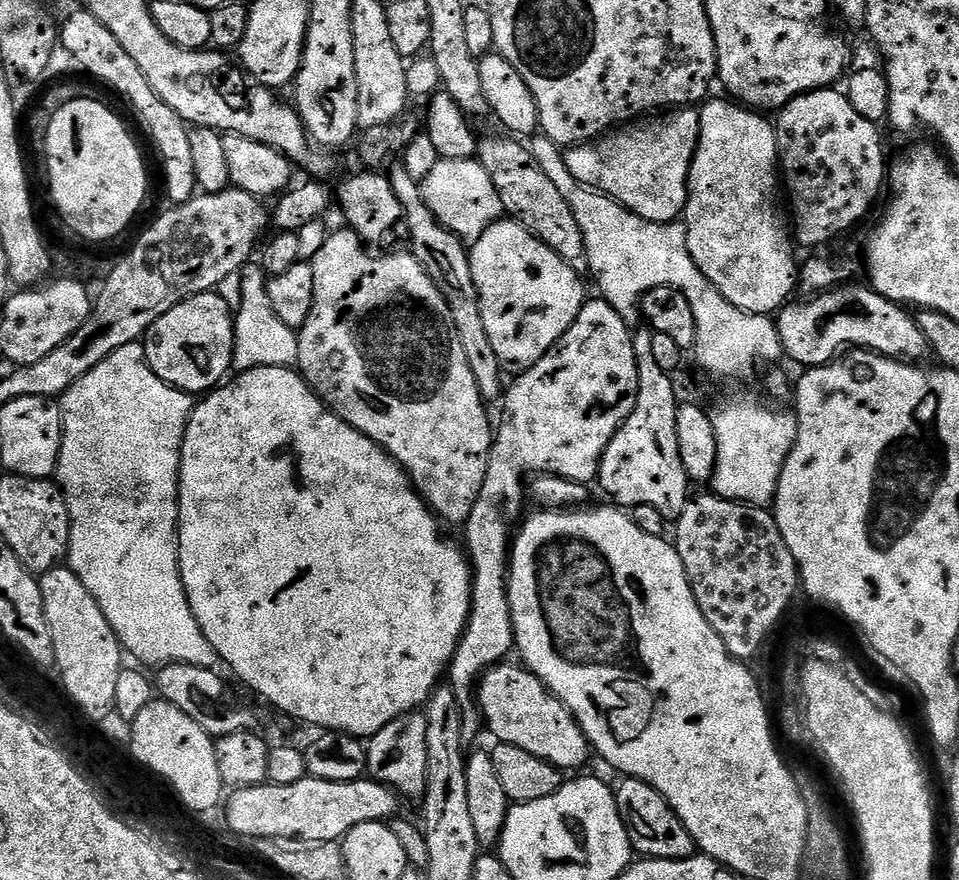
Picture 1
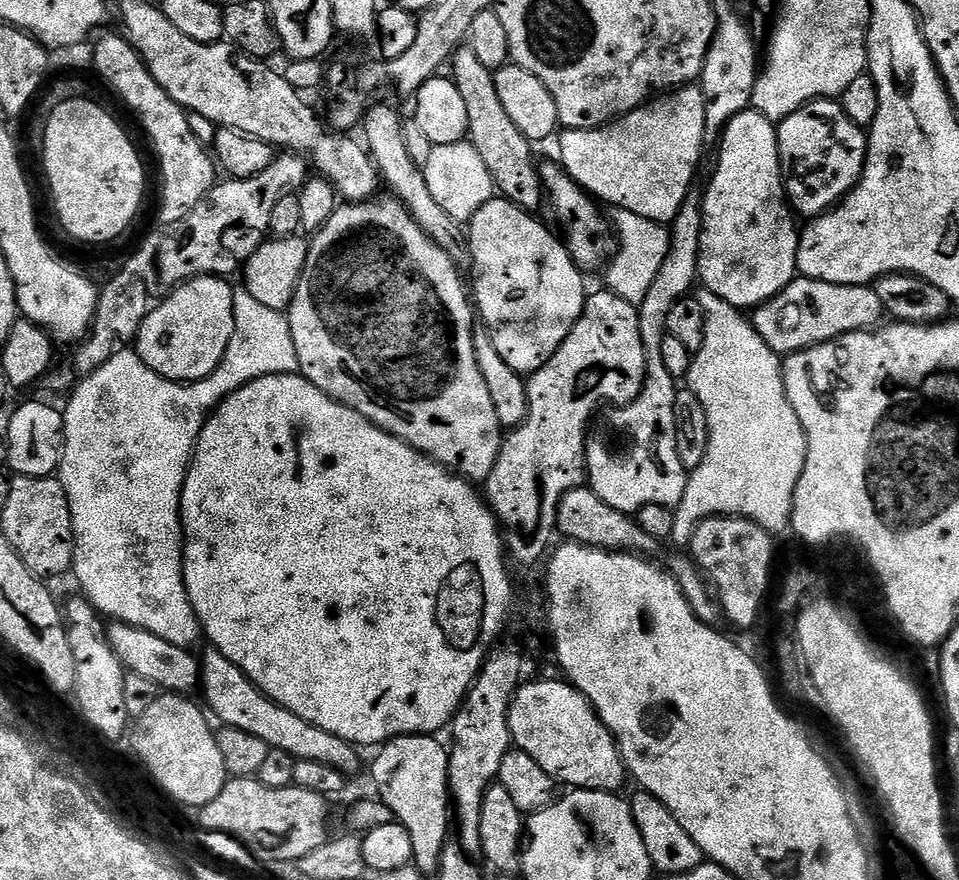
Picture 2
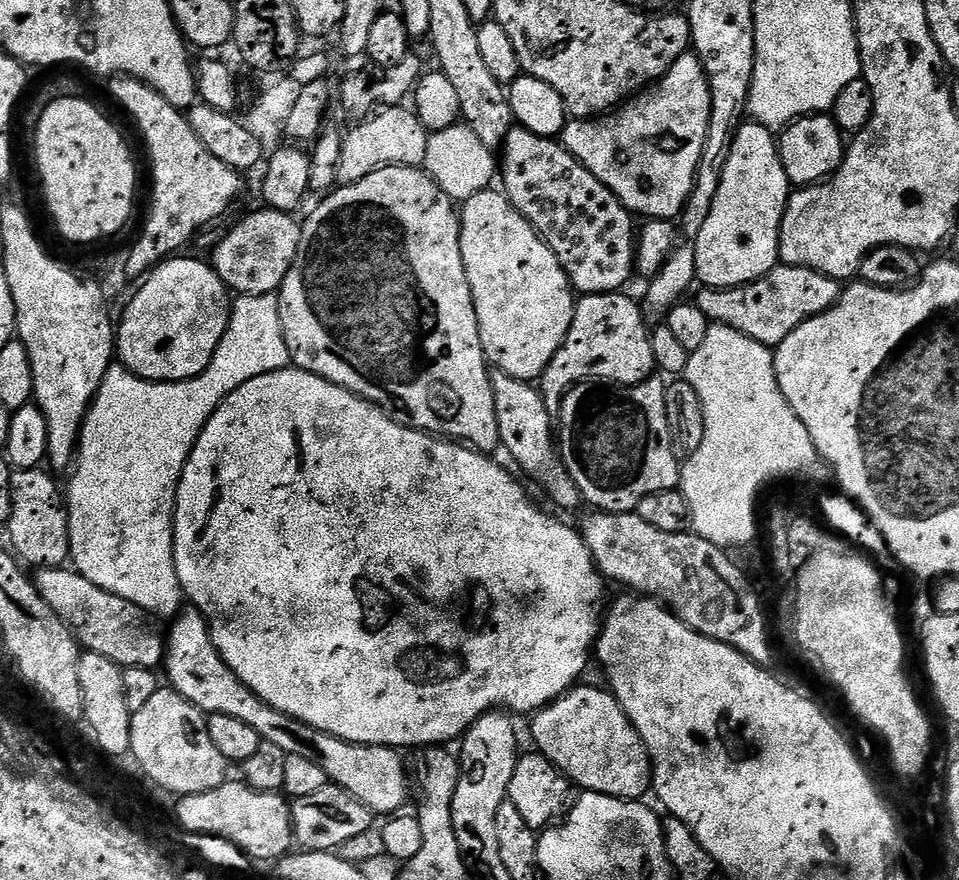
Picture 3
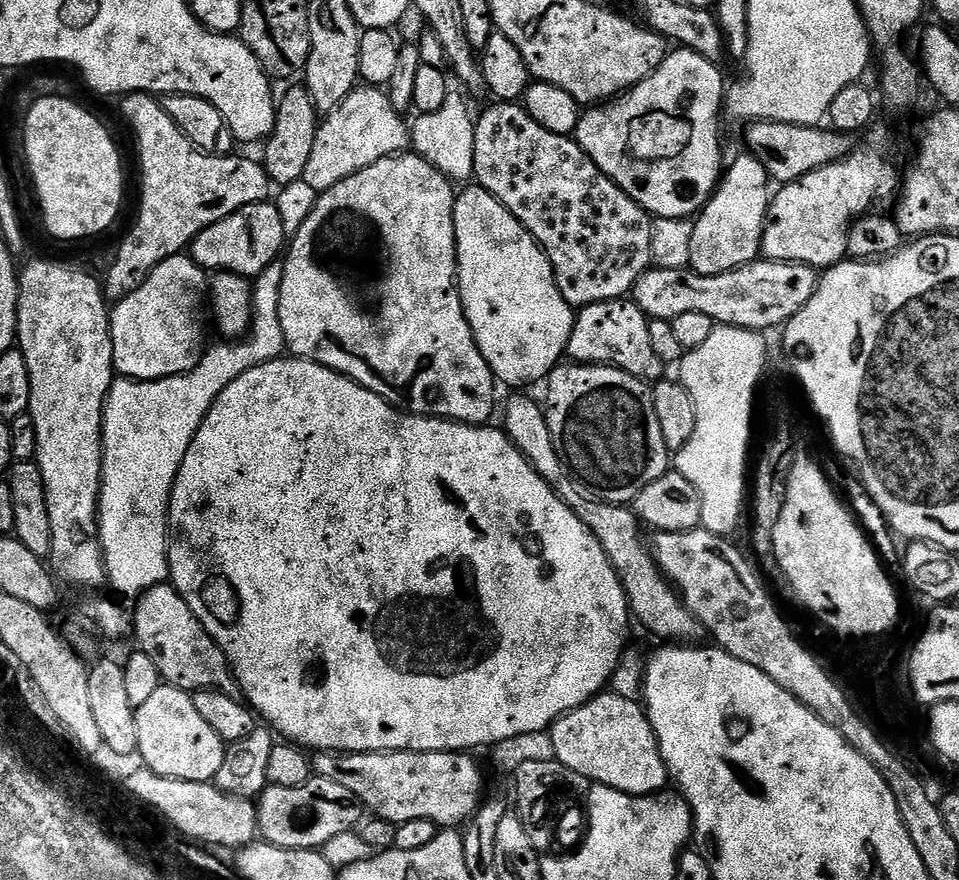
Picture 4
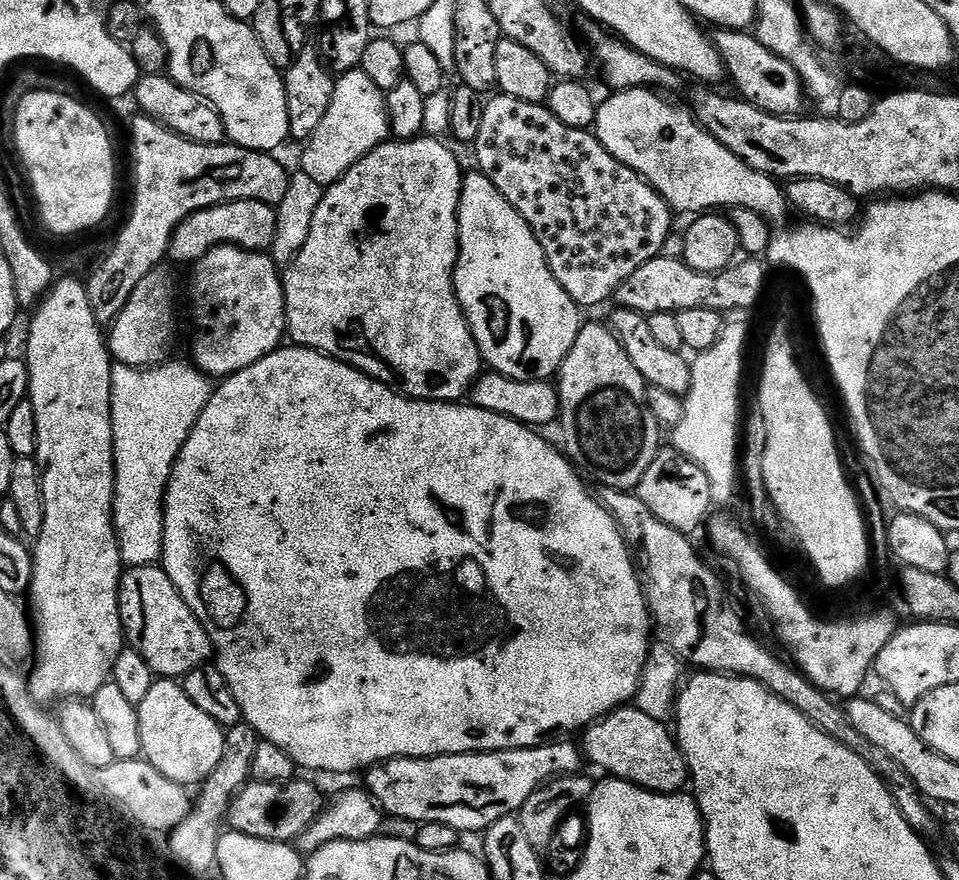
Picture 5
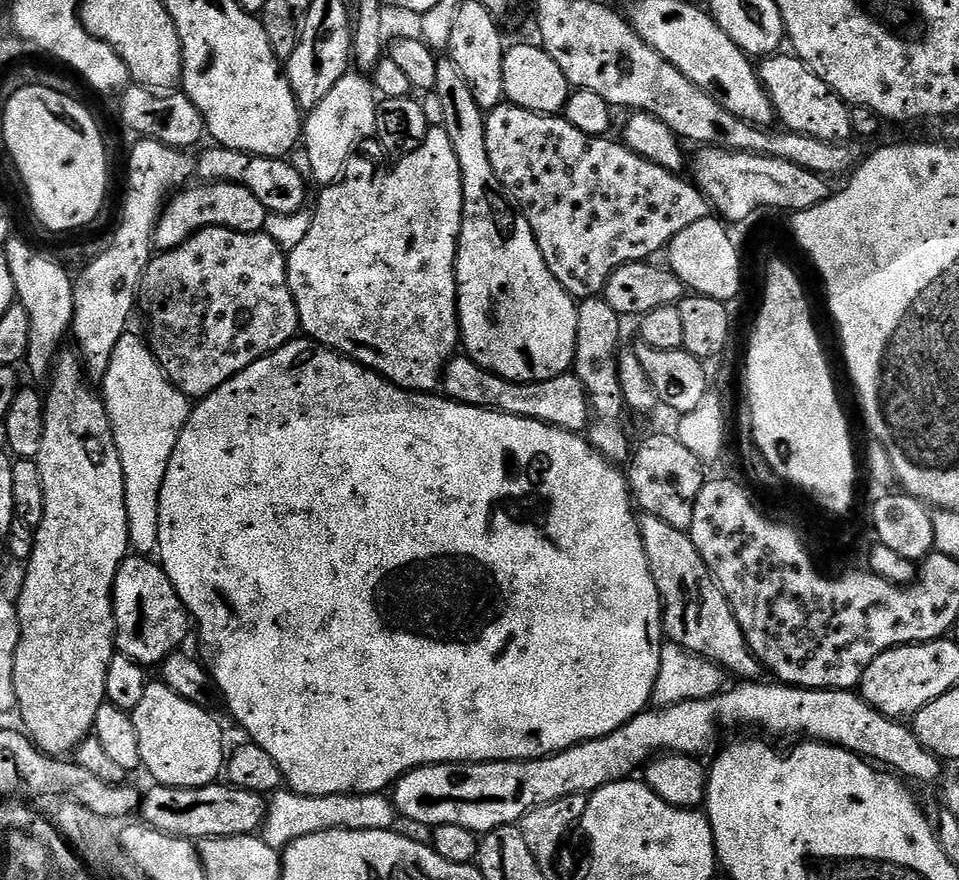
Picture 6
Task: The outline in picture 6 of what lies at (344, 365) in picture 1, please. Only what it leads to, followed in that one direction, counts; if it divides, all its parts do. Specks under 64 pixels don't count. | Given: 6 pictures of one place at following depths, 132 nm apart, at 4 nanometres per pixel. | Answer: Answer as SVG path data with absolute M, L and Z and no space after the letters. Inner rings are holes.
M442 126L429 127L426 138L422 142L422 146L418 146L418 150L414 150L410 154L399 157L395 161L396 165L389 170L385 176L375 176L370 169L355 168L355 163L349 162L344 167L344 174L336 181L335 184L329 184L323 189L324 192L317 198L314 203L314 211L312 221L310 222L310 231L306 234L306 238L302 238L299 246L294 246L292 252L287 253L288 257L288 285L292 291L292 297L296 303L296 309L300 315L300 332L307 339L314 340L318 344L324 344L328 348L333 348L341 356L347 356L349 360L355 360L357 364L361 364L364 368L371 368L372 371L383 376L385 380L389 380L391 384L397 384L398 387L406 389L408 392L422 392L432 394L441 387L444 368L448 365L449 360L457 355L458 349L461 347L460 339L460 319L458 318L458 310L456 309L456 247L460 245L460 227L462 226L462 214L464 213L464 179L462 178L462 170L458 166L458 154L454 154L454 145L450 143L450 134L446 134L446 130Z

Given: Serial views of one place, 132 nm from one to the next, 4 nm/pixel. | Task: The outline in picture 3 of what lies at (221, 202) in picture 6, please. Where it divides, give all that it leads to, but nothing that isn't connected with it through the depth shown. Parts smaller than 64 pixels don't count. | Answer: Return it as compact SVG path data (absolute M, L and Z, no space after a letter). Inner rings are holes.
M267 206L261 212L244 216L212 252L210 263L222 282L241 296L271 296L279 293L282 282L298 254L301 221L290 212L279 212Z

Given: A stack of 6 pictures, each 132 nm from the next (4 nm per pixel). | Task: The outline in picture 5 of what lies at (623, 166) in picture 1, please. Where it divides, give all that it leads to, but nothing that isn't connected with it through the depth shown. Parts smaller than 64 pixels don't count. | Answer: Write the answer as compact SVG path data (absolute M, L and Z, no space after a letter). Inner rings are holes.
M627 88L624 92L613 91L612 97L608 101L601 103L596 109L596 123L594 125L594 135L602 142L602 146L606 146L606 150L614 158L618 158L618 162L622 162L630 170L638 173L644 181L651 186L658 195L671 206L673 213L680 212L696 212L692 214L708 214L713 210L731 210L734 208L745 208L746 210L754 210L754 214L761 216L763 220L767 220L769 225L776 226L787 218L790 213L790 205L787 195L782 191L781 185L775 179L761 172L755 172L750 166L746 166L746 162L742 162L742 158L738 158L730 150L726 150L726 146L722 146L722 142L715 140L707 130L696 121L695 115L687 107L679 108L676 104L671 104L671 99L665 98L659 91L650 88Z

